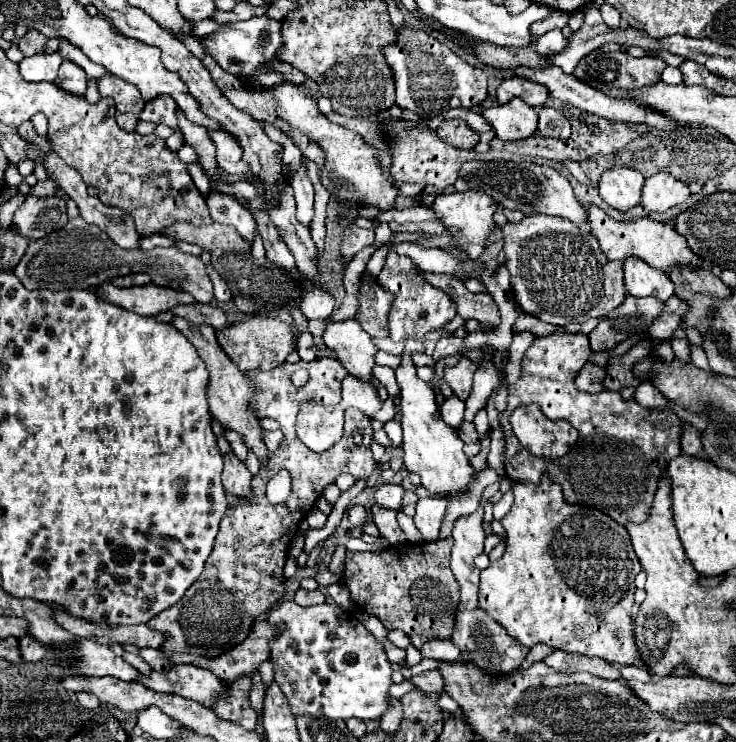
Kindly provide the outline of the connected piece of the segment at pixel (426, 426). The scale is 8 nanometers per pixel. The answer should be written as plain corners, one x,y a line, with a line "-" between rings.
406,338
406,348
402,352
402,362
396,368
396,380
400,384
400,424
404,430
404,466
408,472
414,472
420,476
422,486
432,494
448,494
454,496
462,490
466,490
468,482
472,480
472,466
462,450
464,442
460,440
458,432
448,426
444,420
436,420
436,414
440,412
440,404
436,402
436,392
416,376
416,366
410,358
412,352
422,352
424,348
418,346
412,338

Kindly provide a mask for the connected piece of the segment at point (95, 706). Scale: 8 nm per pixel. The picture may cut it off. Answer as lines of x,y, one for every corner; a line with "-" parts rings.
78,692
76,694
78,702
84,706
84,708
90,708
90,710
100,710
100,700
94,696
94,694
88,694
88,692

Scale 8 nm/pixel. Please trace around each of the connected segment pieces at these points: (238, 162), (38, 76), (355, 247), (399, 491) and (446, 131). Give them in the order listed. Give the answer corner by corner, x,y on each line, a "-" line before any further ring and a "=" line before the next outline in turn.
210,132
216,144
216,162
228,174
250,174
250,166
242,160
242,146
228,132
=
58,52
54,54
36,54
30,58
24,58
18,68
24,80
28,82
54,82
56,72
62,64
62,58
=
348,226
346,234
342,238
342,256
350,260
356,252
360,252
366,246
374,244
374,230
364,230
358,226
=
382,484
376,492
374,492
374,500
376,504
384,506
384,508
392,508
398,510
402,506
402,496
404,496
404,486
402,484
=
444,120
438,126
438,138
444,144
450,144
454,148
464,148
464,150
472,150
478,144
478,134
468,128
468,124
464,120

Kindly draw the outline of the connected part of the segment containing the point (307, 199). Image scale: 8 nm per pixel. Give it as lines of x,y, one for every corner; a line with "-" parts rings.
296,170
292,174
290,186
294,188
296,196
296,206
298,206
298,220
304,220
304,224
310,224
314,216
314,188
306,172

